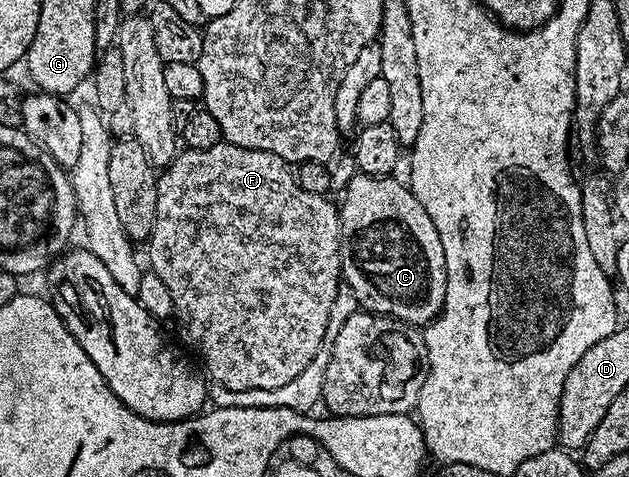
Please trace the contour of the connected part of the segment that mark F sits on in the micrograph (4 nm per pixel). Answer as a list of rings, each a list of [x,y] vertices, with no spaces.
[[[220,143],[208,150],[182,150],[172,163],[167,164],[158,176],[156,218],[150,231],[149,271],[160,274],[160,282],[168,286],[174,307],[173,319],[178,320],[178,332],[182,340],[206,363],[204,372],[214,384],[223,384],[232,390],[276,390],[276,386],[288,386],[296,374],[307,368],[308,362],[316,358],[316,350],[324,342],[324,330],[328,330],[328,314],[342,280],[342,218],[340,208],[330,198],[320,194],[308,194],[300,186],[295,169],[271,152],[252,150],[235,144]]]

